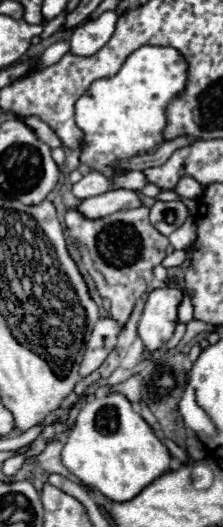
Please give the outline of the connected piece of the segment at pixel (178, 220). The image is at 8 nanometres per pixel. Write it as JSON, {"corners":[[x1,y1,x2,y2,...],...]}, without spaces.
{"corners":[[174,200,174,202,156,202,150,208,150,222,164,236,168,236,176,228,180,228,186,222,188,216,190,216,190,212,188,212,186,204,180,202,180,200]]}

